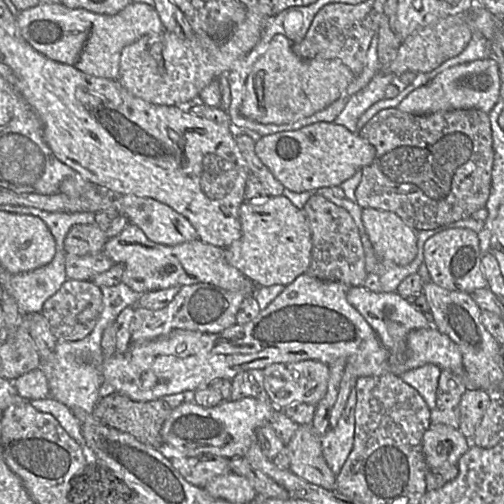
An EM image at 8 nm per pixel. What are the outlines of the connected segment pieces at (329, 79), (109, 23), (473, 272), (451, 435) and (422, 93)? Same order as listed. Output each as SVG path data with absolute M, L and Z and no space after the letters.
M276 35L267 51L256 61L246 80L245 95L241 105L241 114L260 124L287 124L309 117L341 98L354 76L340 60L311 60L298 58L293 50L293 42L285 35Z
M134 2L115 15L71 9L62 3L38 4L19 12L16 25L23 40L45 57L72 66L85 74L112 80L118 79L124 47L145 35L166 30L153 6Z
M450 228L436 233L424 244L424 265L419 274L424 281L432 281L451 291L472 294L475 290L487 287L487 281L481 270L482 250L478 233L467 228Z
M431 423L422 439L423 453L429 469L456 465L470 446L470 439L458 428L444 424Z
M493 57L453 66L411 92L397 106L401 112L424 115L455 109L477 109L489 113L500 95L501 80Z

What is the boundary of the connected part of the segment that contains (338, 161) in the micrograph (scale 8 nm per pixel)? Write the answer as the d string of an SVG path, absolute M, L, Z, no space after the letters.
M318 122L296 131L261 137L256 141L255 153L284 188L301 193L340 186L357 171L370 165L376 151L358 133L353 133L334 122Z

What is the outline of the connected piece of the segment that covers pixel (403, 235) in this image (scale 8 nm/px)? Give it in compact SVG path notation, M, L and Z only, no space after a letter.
M362 208L362 222L381 261L409 264L417 254L417 231L390 211Z

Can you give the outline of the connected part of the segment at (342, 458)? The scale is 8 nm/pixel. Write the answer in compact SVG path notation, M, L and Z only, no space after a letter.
M353 388L345 408L334 427L321 438L322 451L328 467L338 474L346 462L354 442L355 416L357 397Z

